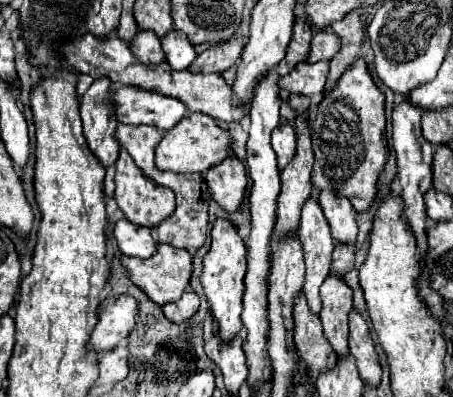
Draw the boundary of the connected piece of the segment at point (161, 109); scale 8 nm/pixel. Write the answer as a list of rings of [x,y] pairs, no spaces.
[[[117,86],[113,102],[121,124],[151,124],[163,132],[187,116],[187,106],[177,98],[155,94],[155,90],[135,90],[135,86]]]

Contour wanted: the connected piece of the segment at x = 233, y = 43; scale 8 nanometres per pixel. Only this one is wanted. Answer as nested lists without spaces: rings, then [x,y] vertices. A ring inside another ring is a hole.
[[[231,38],[217,46],[209,46],[203,54],[199,54],[193,60],[189,70],[193,74],[211,74],[211,72],[221,74],[233,64],[237,64],[237,60],[241,58],[241,52],[243,52],[243,42],[239,38]]]

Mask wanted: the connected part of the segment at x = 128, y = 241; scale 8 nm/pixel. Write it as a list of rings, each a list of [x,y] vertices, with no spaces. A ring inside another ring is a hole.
[[[119,220],[115,224],[115,238],[119,244],[119,250],[125,256],[137,256],[137,258],[149,258],[149,254],[155,254],[155,238],[151,236],[151,228],[135,226],[133,222]]]

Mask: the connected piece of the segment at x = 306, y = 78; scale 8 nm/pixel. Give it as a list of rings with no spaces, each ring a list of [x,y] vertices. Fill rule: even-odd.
[[[301,62],[295,66],[295,70],[283,78],[279,78],[279,88],[289,90],[291,94],[305,94],[305,96],[317,96],[323,94],[325,80],[327,80],[329,62]]]

